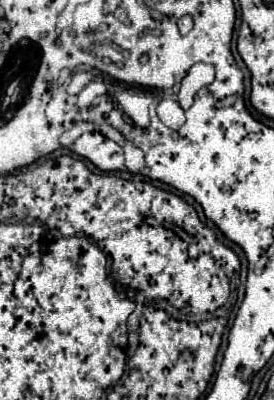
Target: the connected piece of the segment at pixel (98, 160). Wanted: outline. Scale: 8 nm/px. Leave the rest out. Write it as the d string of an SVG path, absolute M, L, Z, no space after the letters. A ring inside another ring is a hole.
M88 133L76 141L76 153L92 161L100 171L124 171L124 155L102 133Z

